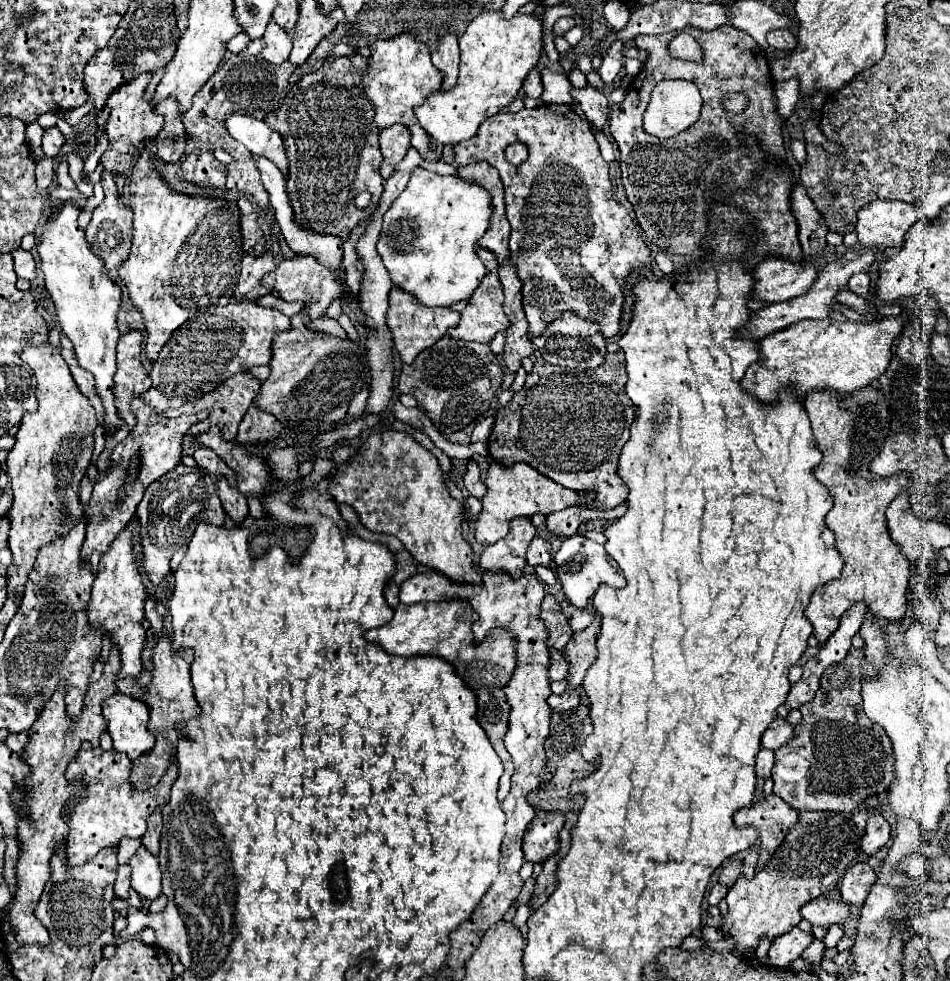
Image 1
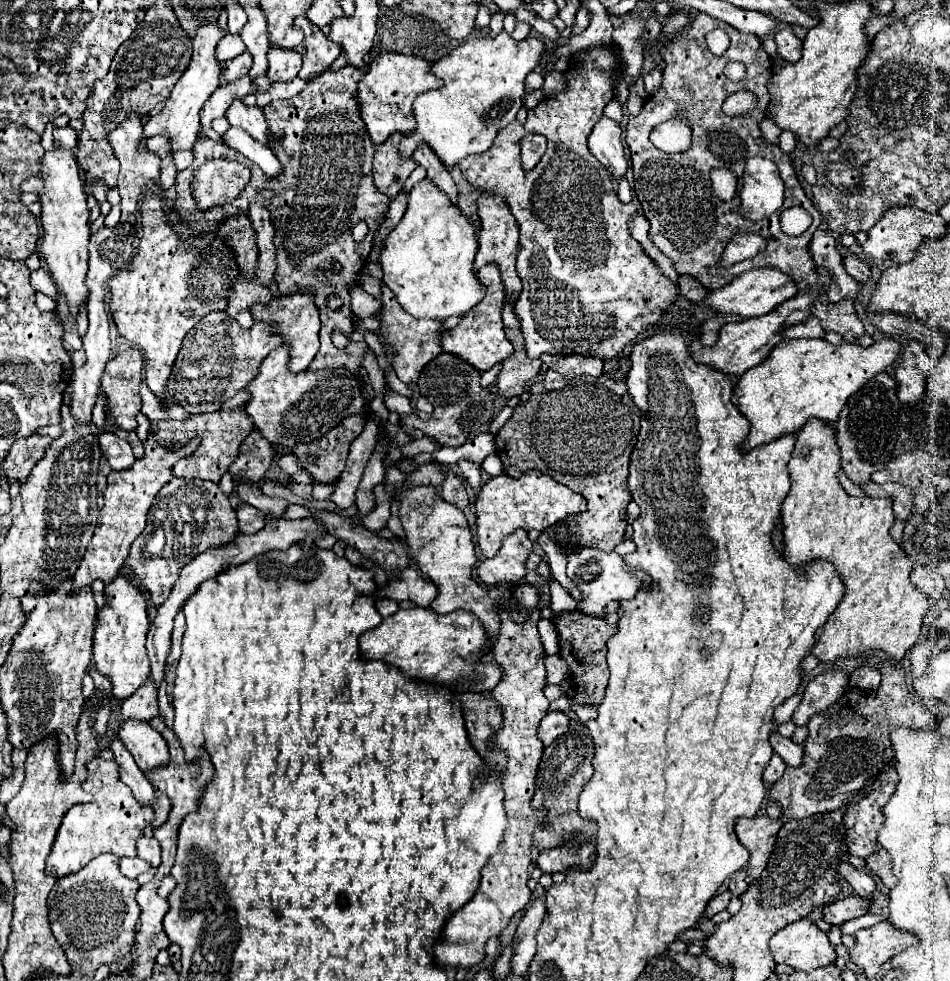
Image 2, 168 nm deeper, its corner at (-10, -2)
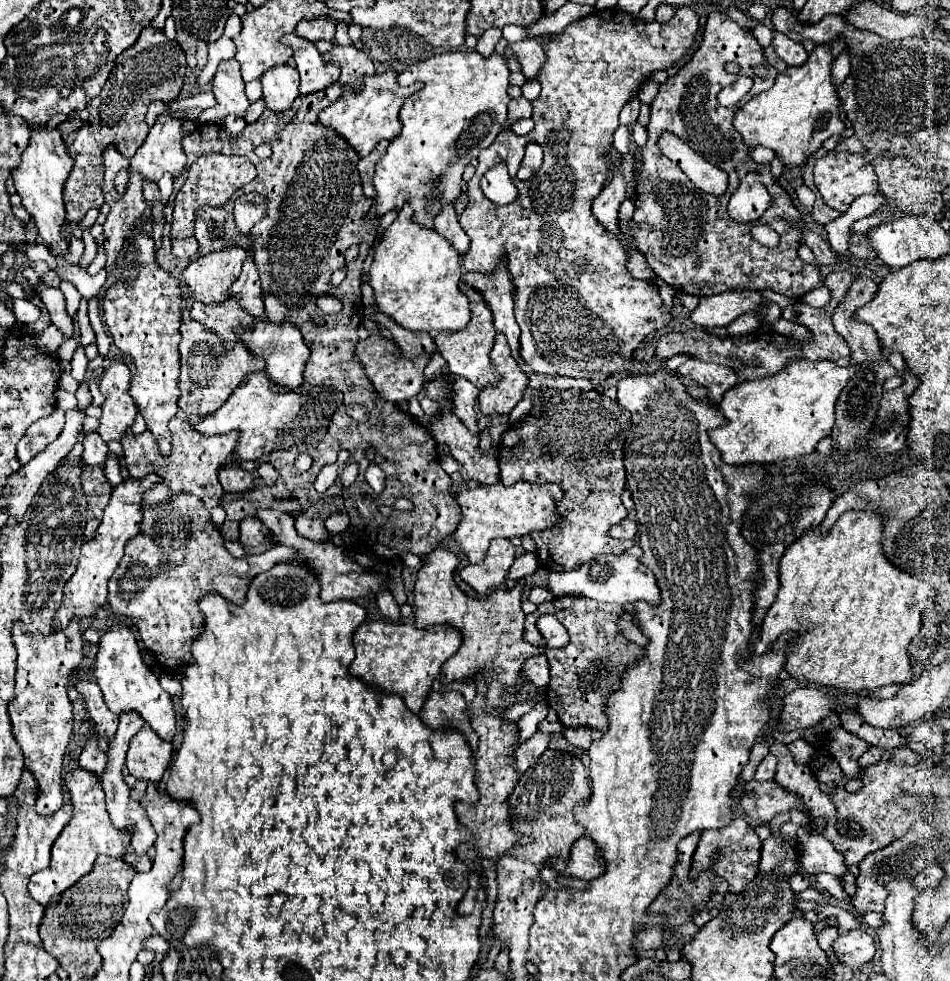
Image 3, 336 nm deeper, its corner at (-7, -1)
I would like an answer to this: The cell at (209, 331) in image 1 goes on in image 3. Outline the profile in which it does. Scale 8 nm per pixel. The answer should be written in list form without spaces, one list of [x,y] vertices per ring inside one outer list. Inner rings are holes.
[[[187,319],[181,323],[181,375],[179,375],[179,409],[185,415],[207,415],[219,409],[233,389],[251,373],[265,367],[263,357],[255,357],[243,341],[237,341],[233,349],[227,349],[215,333],[205,333],[203,323]]]

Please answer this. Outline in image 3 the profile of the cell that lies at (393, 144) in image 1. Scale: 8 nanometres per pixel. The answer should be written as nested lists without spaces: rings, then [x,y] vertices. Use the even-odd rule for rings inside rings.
[[[381,141],[379,143],[379,147],[373,151],[373,153],[369,153],[367,157],[363,157],[361,161],[359,161],[359,165],[357,165],[357,169],[359,169],[359,175],[361,175],[361,185],[363,185],[363,193],[367,195],[367,197],[371,197],[371,199],[375,199],[375,187],[373,187],[373,173],[375,173],[375,163],[385,155],[385,149],[387,149],[387,141]]]

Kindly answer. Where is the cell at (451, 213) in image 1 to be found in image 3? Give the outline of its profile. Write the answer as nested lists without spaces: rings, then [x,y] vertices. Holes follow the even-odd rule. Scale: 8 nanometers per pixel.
[[[405,205],[399,211],[399,217],[385,229],[383,239],[375,251],[371,271],[369,271],[369,283],[375,289],[375,305],[393,317],[399,325],[411,331],[459,331],[463,329],[471,319],[469,299],[459,289],[461,281],[461,255],[459,251],[447,241],[443,235],[439,235],[433,227],[425,227],[413,219],[413,209]]]

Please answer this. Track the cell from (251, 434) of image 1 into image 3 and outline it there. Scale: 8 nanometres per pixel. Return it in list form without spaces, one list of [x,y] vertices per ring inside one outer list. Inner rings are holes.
[[[237,459],[219,469],[219,483],[225,491],[249,491],[253,485],[253,473],[241,467]]]

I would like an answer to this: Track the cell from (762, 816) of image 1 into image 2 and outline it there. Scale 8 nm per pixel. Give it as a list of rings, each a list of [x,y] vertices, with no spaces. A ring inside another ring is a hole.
[[[754,816],[754,818],[740,818],[736,820],[736,836],[744,848],[750,852],[748,860],[748,874],[746,882],[752,884],[760,872],[766,868],[766,862],[774,850],[776,834],[782,826],[782,820],[772,820],[768,816]]]

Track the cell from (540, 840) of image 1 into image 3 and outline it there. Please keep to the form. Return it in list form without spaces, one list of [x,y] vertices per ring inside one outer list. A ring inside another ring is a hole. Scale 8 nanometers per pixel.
[[[581,837],[573,843],[569,859],[553,857],[553,859],[549,859],[547,867],[555,869],[557,873],[579,877],[579,879],[585,879],[585,881],[595,879],[605,871],[605,867],[599,861],[597,847],[589,837]]]

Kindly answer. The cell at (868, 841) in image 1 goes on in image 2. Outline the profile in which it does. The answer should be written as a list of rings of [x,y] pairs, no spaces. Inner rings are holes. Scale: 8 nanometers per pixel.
[[[892,782],[874,784],[874,790],[868,792],[862,800],[846,806],[844,834],[848,840],[848,854],[868,858],[872,852],[880,850],[876,838],[884,822],[882,806],[890,800],[892,792],[894,792]]]

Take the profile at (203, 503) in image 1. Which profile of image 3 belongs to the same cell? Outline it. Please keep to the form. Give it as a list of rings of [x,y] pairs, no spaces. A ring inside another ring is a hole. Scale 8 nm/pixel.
[[[175,493],[169,501],[159,503],[151,509],[145,509],[145,517],[141,523],[141,531],[137,537],[129,539],[125,545],[125,555],[109,581],[109,605],[115,613],[127,615],[133,619],[139,635],[143,639],[145,649],[153,651],[161,665],[169,669],[177,669],[189,661],[189,643],[197,631],[201,631],[201,611],[197,609],[197,599],[209,591],[217,591],[233,603],[245,601],[245,591],[253,579],[261,571],[267,571],[279,561],[292,559],[297,552],[285,545],[275,545],[269,551],[259,555],[251,555],[241,559],[229,555],[223,549],[223,537],[219,527],[211,521],[211,511],[205,503],[189,493]]]

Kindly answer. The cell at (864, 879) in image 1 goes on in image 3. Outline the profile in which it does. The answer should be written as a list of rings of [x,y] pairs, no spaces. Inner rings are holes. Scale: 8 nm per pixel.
[[[785,823],[783,827],[785,837],[797,835],[801,839],[801,867],[807,875],[817,875],[817,873],[831,873],[839,879],[847,875],[847,865],[843,861],[843,855],[835,851],[835,847],[823,837],[823,835],[805,835],[803,831],[797,831],[793,823]]]

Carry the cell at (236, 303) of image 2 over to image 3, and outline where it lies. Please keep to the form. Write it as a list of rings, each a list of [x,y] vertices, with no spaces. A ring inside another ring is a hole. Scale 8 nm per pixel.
[[[235,297],[227,299],[225,303],[211,305],[195,301],[191,307],[191,317],[201,321],[207,329],[217,331],[227,347],[233,347],[233,343],[239,339],[239,325],[243,321],[247,321],[247,325],[253,325],[255,319],[243,309],[243,305]]]

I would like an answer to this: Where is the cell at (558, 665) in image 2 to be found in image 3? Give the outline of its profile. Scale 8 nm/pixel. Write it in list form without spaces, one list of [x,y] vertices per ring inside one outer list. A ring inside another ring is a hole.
[[[545,655],[529,657],[523,663],[521,671],[523,671],[525,679],[529,679],[529,683],[533,683],[539,689],[547,689],[547,685],[549,685],[549,661],[545,659]]]

